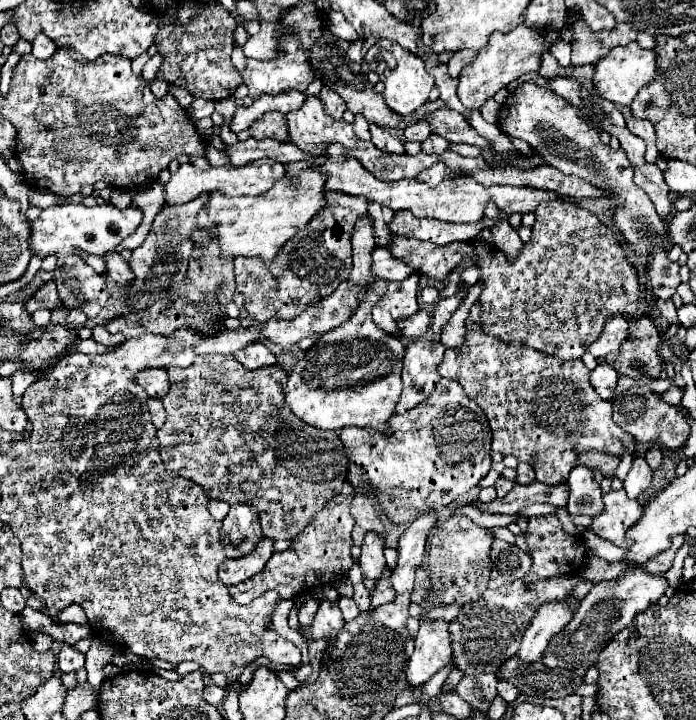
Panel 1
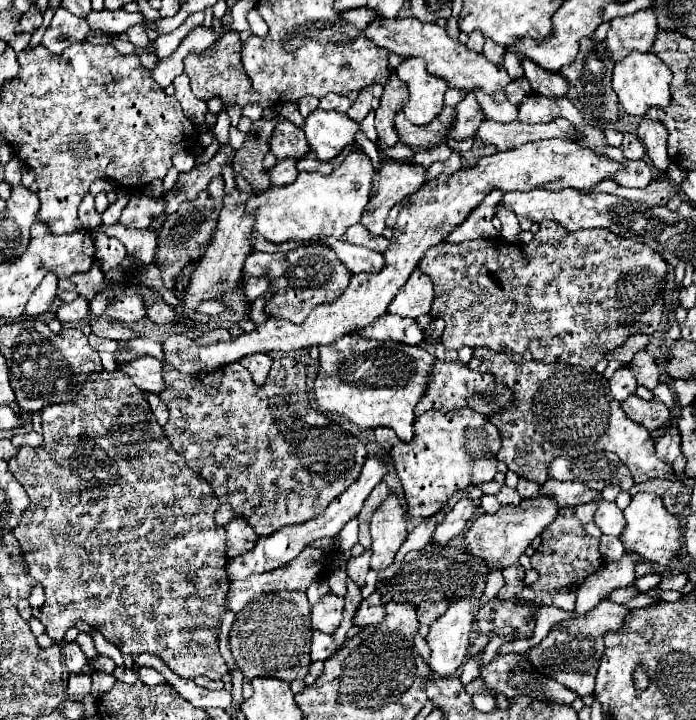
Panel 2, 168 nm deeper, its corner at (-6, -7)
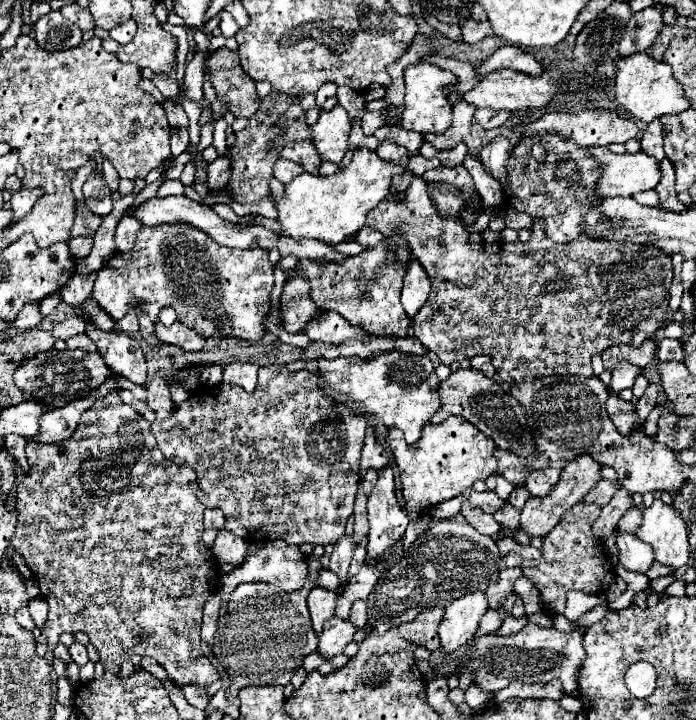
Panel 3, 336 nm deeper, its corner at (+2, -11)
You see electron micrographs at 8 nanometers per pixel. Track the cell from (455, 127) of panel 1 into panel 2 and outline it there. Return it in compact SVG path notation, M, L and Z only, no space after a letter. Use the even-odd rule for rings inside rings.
M483 120L473 138L479 144L491 144L497 150L511 150L527 142L547 140L555 136L573 138L575 134L577 132L565 120L555 120L549 124L523 124L517 120L511 124L499 124L499 122Z

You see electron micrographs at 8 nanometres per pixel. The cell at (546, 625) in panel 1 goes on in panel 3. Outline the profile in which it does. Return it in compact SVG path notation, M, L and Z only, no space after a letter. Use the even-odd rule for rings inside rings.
M617 530L617 546L619 546L619 562L621 566L635 570L635 572L647 572L651 564L655 562L653 548L649 544L643 544L637 536L623 534Z

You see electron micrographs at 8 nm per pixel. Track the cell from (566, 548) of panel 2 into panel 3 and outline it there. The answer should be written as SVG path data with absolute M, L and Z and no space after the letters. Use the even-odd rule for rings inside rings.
M575 504L575 508L567 510L561 524L555 526L543 538L543 564L539 566L525 566L523 576L529 578L541 594L543 610L549 614L563 614L565 598L569 590L581 590L587 594L597 594L609 588L615 580L615 568L605 556L603 542L595 538L591 526L599 518L601 506L599 504Z

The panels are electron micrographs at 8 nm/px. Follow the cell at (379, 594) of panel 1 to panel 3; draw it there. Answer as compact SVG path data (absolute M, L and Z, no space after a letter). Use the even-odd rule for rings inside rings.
M335 618L327 620L327 624L323 626L323 632L317 636L319 638L317 652L325 660L341 654L345 650L345 646L353 640L355 632L357 632L357 628L349 620L335 620Z

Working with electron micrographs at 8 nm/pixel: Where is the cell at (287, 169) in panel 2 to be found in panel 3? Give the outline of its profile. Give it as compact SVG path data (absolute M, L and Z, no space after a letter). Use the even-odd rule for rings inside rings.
M281 158L277 164L275 164L275 178L277 180L281 180L283 184L289 184L295 176L299 176L299 174L303 174L305 170L299 166L299 164L295 164L295 162L291 162L291 160L285 160L285 158Z

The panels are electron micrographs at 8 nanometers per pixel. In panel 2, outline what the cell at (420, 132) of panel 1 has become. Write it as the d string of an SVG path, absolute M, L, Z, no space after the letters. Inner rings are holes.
M469 92L463 102L457 104L457 110L455 110L455 118L451 122L451 126L447 128L447 138L451 140L465 140L465 138L471 138L475 134L475 128L481 124L483 116L479 116L481 112L481 106L475 98L473 92Z

